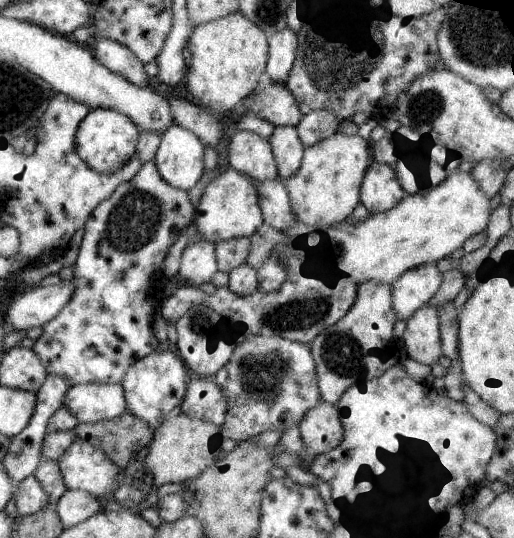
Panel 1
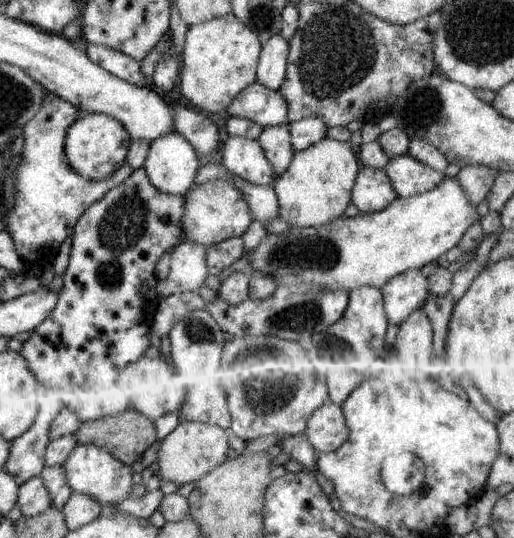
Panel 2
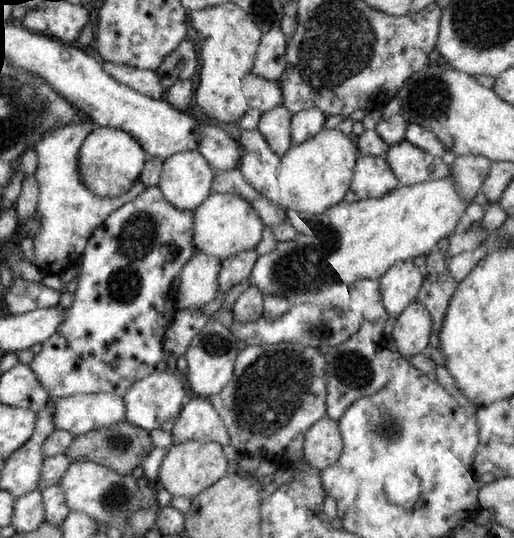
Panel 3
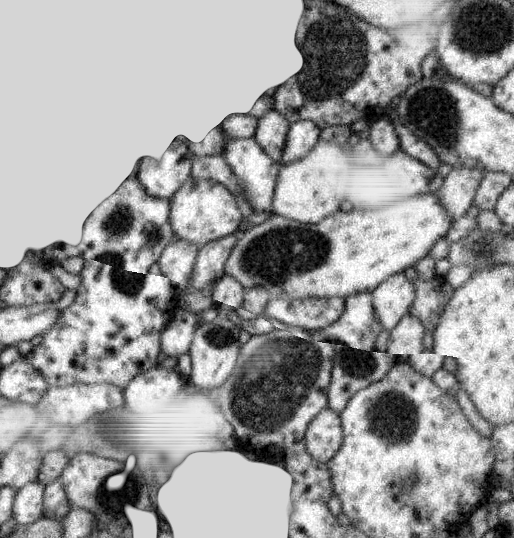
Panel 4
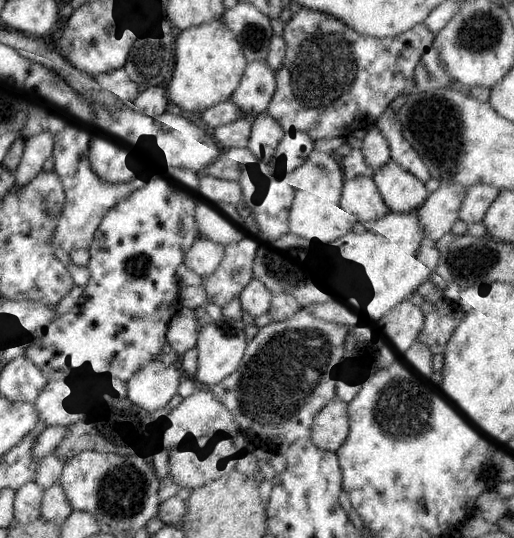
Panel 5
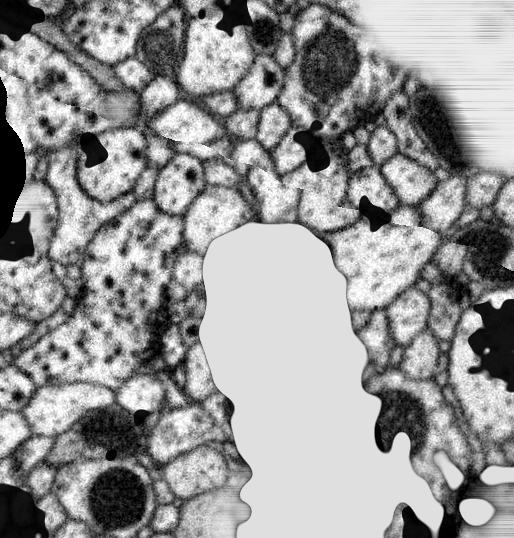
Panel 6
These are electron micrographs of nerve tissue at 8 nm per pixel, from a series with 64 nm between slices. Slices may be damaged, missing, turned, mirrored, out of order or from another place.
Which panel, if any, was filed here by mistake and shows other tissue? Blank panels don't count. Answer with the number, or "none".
none

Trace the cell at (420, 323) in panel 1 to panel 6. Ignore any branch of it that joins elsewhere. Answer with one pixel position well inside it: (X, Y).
(420, 361)

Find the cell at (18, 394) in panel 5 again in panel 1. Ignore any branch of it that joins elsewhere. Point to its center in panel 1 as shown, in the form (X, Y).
(20, 368)

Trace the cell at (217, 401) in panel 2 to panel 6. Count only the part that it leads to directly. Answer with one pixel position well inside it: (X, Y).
(179, 430)

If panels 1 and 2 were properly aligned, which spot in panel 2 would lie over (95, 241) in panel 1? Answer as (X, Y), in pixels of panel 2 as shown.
(87, 242)

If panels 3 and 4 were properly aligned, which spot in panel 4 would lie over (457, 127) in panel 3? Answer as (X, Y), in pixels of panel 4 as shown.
(454, 137)

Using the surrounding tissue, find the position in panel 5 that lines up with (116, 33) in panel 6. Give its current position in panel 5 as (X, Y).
(105, 47)

